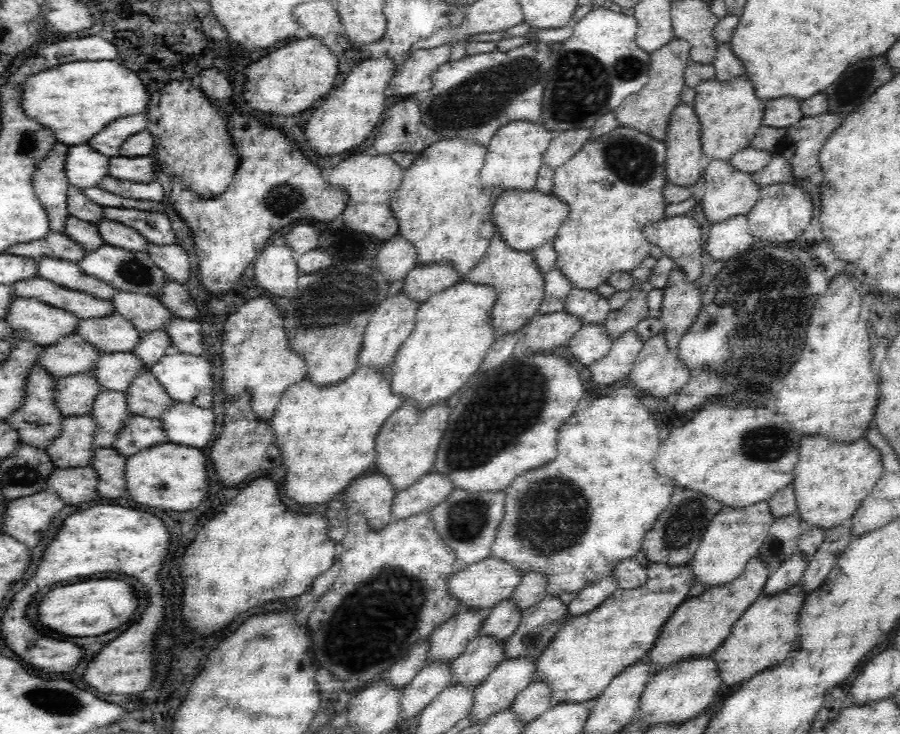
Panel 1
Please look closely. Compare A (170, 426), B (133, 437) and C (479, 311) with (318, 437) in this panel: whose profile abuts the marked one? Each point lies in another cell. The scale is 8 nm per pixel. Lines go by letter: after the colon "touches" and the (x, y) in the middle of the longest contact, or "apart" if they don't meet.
A: apart
B: apart
C: touches (390, 387)

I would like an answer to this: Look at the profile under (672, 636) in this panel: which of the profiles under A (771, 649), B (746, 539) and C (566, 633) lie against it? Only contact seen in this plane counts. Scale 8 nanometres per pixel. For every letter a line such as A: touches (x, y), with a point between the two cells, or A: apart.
A: touches (735, 623)
B: touches (738, 575)
C: touches (663, 625)

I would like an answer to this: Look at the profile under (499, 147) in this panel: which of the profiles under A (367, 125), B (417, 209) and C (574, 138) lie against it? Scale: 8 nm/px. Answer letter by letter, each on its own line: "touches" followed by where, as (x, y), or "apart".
A: apart
B: touches (481, 169)
C: touches (547, 147)

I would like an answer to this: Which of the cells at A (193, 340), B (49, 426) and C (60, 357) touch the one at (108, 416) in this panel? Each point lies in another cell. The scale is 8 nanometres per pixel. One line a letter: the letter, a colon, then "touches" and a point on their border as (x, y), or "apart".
A: apart
B: apart
C: apart

